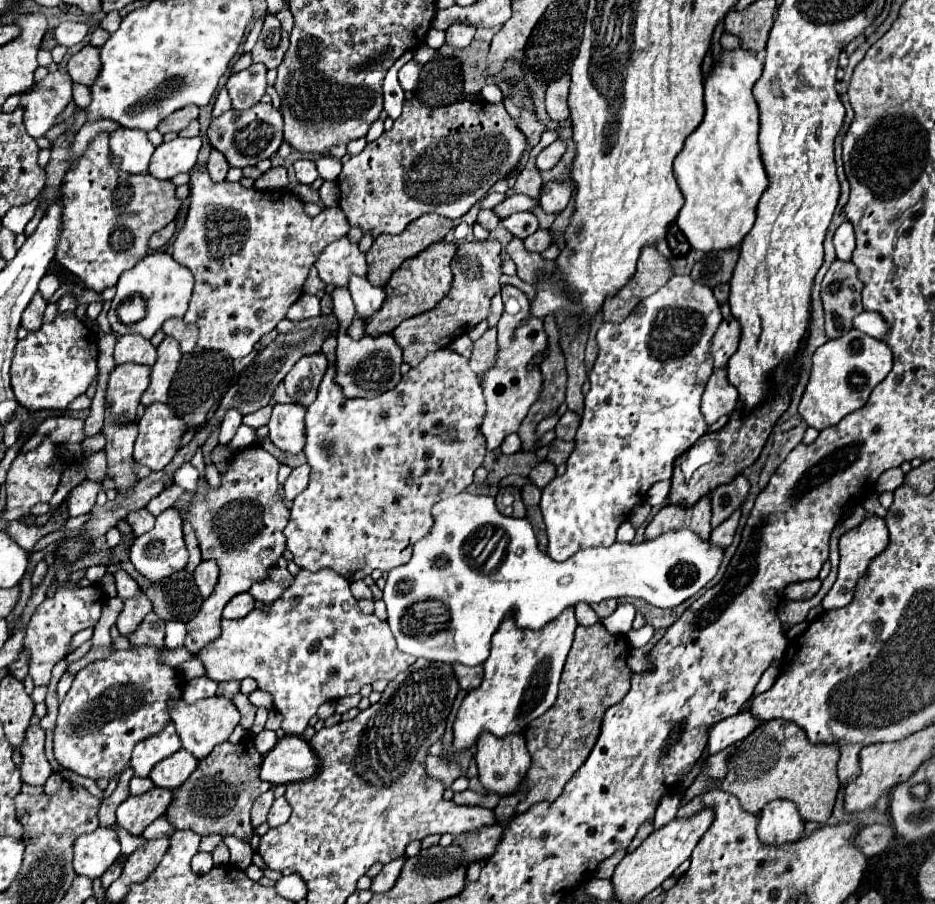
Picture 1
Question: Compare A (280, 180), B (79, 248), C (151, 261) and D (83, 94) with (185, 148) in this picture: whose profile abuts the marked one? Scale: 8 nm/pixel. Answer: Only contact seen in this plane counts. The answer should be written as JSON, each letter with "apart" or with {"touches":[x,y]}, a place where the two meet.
{"A":"apart","B":{"touches":[159,178]},"C":"apart","D":"apart"}

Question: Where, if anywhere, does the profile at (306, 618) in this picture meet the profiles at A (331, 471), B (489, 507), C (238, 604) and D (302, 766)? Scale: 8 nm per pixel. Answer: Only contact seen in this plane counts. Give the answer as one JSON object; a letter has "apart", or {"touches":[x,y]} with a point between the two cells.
{"A":{"touches":[328,570]},"B":{"touches":[396,642]},"C":{"touches":[239,618]},"D":{"touches":[293,734]}}

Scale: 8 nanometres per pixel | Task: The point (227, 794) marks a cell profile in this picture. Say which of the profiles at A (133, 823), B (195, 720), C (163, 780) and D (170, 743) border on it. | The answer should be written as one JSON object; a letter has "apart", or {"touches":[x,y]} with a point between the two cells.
{"A":{"touches":[169,802]},"B":{"touches":[213,748]},"C":{"touches":[188,777]},"D":"apart"}

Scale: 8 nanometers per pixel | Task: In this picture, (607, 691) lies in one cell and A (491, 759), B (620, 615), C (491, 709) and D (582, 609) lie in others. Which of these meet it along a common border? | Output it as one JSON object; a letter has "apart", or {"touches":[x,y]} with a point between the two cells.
{"A":{"touches":[530,756]},"B":{"touches":[610,631]},"C":{"touches":[559,680]},"D":{"touches":[589,625]}}

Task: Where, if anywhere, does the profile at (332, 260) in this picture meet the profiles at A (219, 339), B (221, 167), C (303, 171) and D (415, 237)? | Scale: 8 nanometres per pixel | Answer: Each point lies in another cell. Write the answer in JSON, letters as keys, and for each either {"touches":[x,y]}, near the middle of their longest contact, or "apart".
{"A":{"touches":[325,248]},"B":"apart","C":"apart","D":{"touches":[367,265]}}

